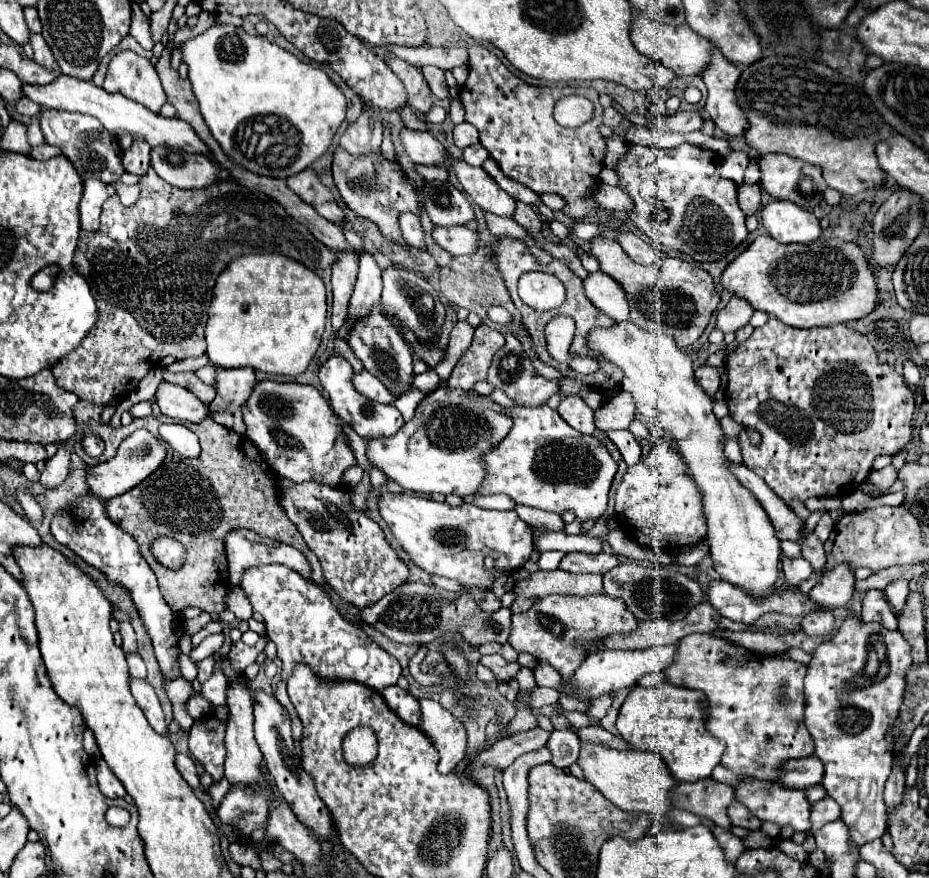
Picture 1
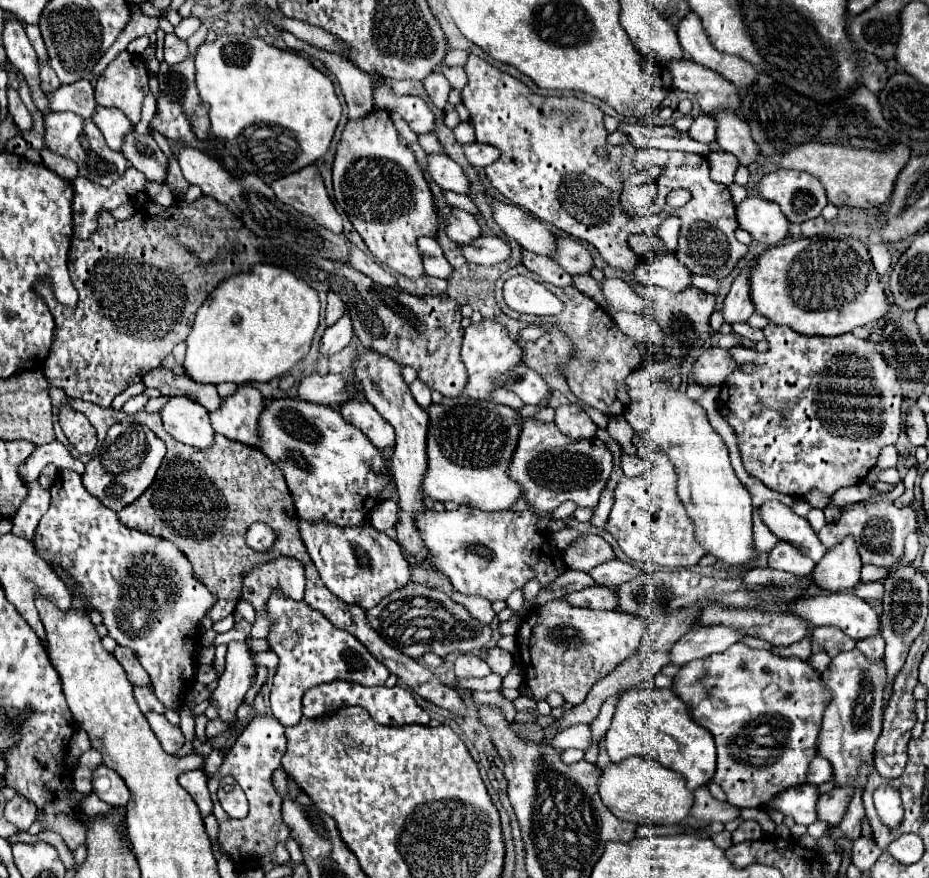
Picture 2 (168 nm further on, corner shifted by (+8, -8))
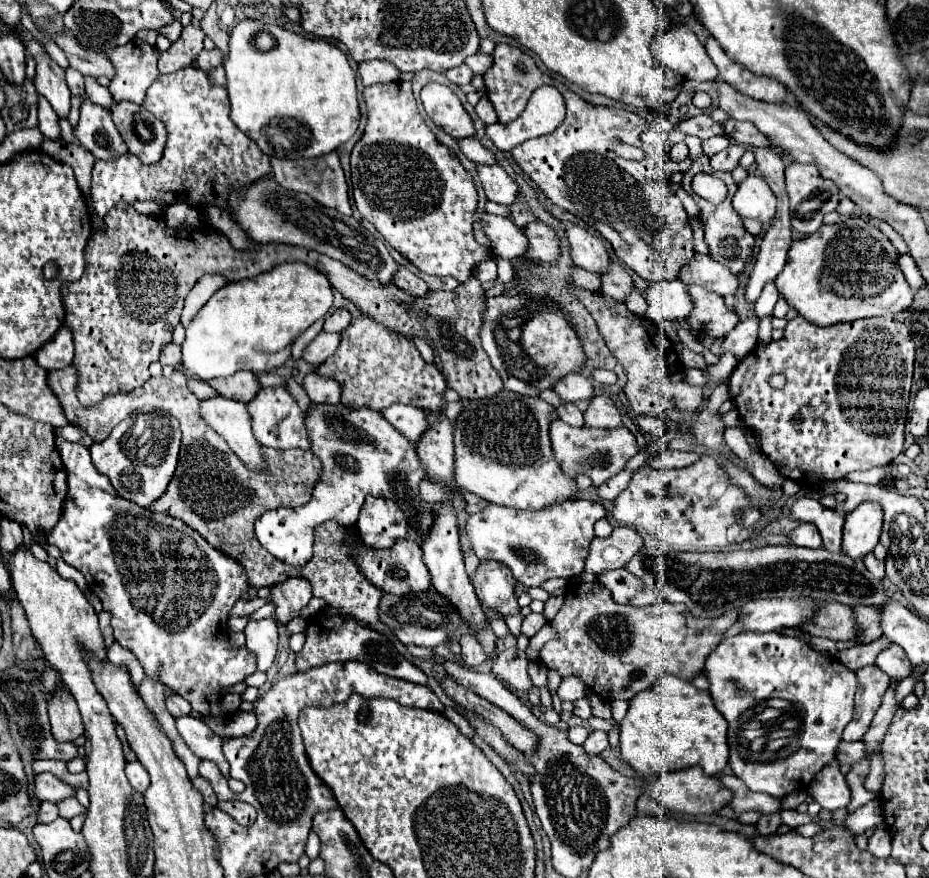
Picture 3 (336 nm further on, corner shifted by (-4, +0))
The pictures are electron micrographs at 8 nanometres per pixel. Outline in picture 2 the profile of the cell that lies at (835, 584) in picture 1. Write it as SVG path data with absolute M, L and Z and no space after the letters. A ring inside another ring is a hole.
M845 538L815 566L811 580L821 592L847 592L857 586L859 570L861 558L857 554L855 542L853 538Z

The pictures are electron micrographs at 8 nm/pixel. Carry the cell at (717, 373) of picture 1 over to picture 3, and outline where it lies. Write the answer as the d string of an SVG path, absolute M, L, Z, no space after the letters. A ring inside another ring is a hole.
M755 316L753 318L747 318L747 320L741 320L729 332L729 336L725 338L723 350L733 352L737 358L747 356L757 346L757 332L759 332L759 320Z

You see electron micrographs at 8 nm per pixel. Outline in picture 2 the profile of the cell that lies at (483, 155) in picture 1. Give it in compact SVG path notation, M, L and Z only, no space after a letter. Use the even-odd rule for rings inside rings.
M469 144L469 146L463 146L463 152L465 152L465 158L469 160L471 166L475 168L485 168L489 164L493 164L497 158L499 158L499 150L493 148L493 146L485 146L485 144Z

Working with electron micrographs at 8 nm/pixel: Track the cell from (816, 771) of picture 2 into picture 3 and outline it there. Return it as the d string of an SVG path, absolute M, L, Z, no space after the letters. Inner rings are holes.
M863 740L849 742L849 744L841 742L835 758L839 760L839 764L857 764L861 758L865 758L865 754L867 754L867 746Z

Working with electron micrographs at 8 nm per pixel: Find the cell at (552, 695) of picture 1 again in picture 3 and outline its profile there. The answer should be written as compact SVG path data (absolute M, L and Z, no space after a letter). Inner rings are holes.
M567 676L565 680L561 680L559 688L557 688L557 694L561 700L579 700L587 694L587 686L583 684L581 678L577 676Z

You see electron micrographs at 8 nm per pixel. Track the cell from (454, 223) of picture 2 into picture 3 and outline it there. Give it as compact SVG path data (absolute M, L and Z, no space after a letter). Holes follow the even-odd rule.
M485 214L483 230L491 238L491 248L497 258L519 258L525 256L529 248L529 240L523 234L523 228L515 226L509 218Z

